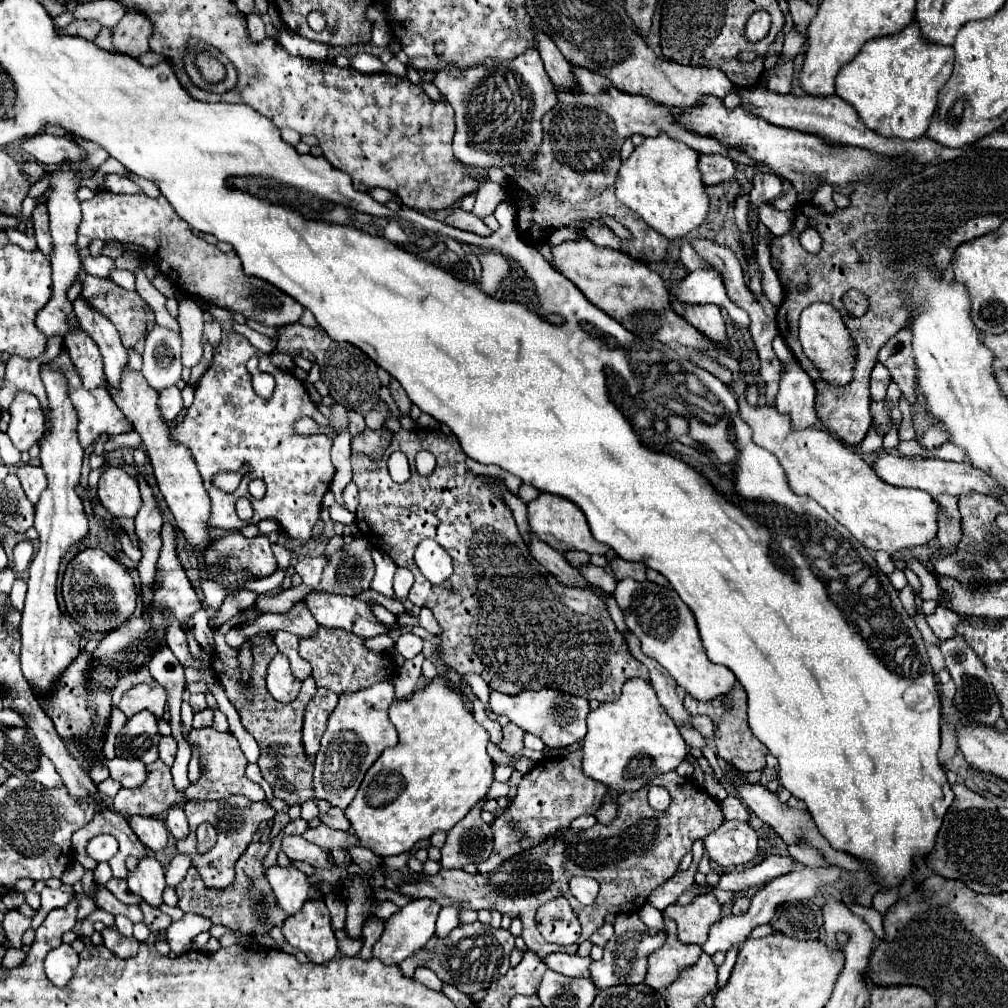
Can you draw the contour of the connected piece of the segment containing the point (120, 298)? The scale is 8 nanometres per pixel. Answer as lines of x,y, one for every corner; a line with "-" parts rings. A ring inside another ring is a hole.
87,275
85,281
83,281
83,291
81,295
95,307
99,309
103,315
107,315
111,319
111,323
117,327
119,335
121,335
121,341
123,341
123,347
125,349
131,349
139,339
145,339
147,333
155,327
155,315
151,311
151,307
141,299
139,293
131,293
131,291
125,291
123,287
119,287
111,277
107,279
101,279
101,277
95,277
95,275

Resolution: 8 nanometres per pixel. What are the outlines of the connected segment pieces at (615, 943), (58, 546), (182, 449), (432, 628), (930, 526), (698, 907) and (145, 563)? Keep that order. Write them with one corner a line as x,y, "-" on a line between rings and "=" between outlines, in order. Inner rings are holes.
619,913
615,921
615,935
605,945
605,953
599,961
591,963
591,977
597,989
607,989
613,985
637,985
645,981
647,975
647,961
649,955
659,949
665,943
667,933
659,931
657,935
651,935
647,925
639,919
637,913
=
41,367
41,379
47,389
49,399
49,417
51,417
51,431
41,443
41,467
47,475
47,489
41,493
35,513
35,529
39,533
39,551
31,561
29,567
29,589
25,597
23,607
23,621
21,621
21,669
23,675
35,695
35,699
47,701
53,697
55,687
65,673
65,669
75,661
75,657
81,653
79,647
79,633
73,629
67,617
59,611
57,599
55,599
55,583
57,583
57,571
61,557
65,551
81,541
89,531
87,513
83,507
83,501
79,499
75,485
81,477
81,461
83,461
83,447
77,441
77,417
71,409
71,401
67,397
67,383
63,381
61,373
49,371
47,367
=
129,365
123,367
119,387
111,387
109,381
105,383
105,387
109,389
113,401
123,411
123,415
133,423
133,429
141,435
143,445
145,445
147,455
153,465
153,473
155,473
159,491
163,493
167,507
171,509
177,527
181,529
181,533
185,535
189,545
195,549
199,559
203,561
205,553
213,547
213,543
211,543
213,527
209,525
211,499
209,499
209,493
203,489
203,479
201,479
201,473
197,469
197,463
195,463
191,451
171,437
171,427
159,411
159,393
147,385
141,371
135,371
=
421,609
419,625
421,625
421,627
425,627
429,633
439,635
439,625
437,625
437,621
435,621
435,617
433,617
433,613
431,613
429,609
=
741,371
739,377
731,381
731,389
739,403
739,417
753,429
753,441
779,459
785,469
787,483
795,493
813,497
871,551
893,555
905,547
925,545
935,537
937,503
927,497
927,493
879,481
879,477
871,473
871,467
827,429
793,429
791,417
787,413
779,413
775,405
749,405
745,395
747,387
745,373
=
705,893
695,897
695,901
685,907
669,905
663,915
675,919
681,943
703,945
707,941
711,925
721,919
721,903
715,899
715,895
=
139,475
139,487
141,487
141,497
143,497
143,505
135,517
135,533
139,537
139,549
143,551
143,557
139,561
139,577
141,577
141,585
143,585
143,607
147,607
147,601
151,601
151,591
149,585
155,577
155,565
157,565
157,557
159,557
159,549
161,549
161,513
159,507
155,503
153,491
147,485
147,481

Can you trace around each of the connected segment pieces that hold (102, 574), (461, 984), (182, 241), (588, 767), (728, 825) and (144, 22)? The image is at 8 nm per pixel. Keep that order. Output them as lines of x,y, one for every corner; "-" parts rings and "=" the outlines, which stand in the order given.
91,547
77,553
63,575
63,599
69,615
89,633
107,633
123,625
137,607
137,589
129,571
103,549
=
469,923
469,925
459,925
449,933
449,937
441,943
435,941
435,937
425,945
427,949
435,949
433,959
427,961
425,965
437,973
441,981
457,985
459,991
473,995
481,989
489,989
493,981
503,977
509,969
509,955
515,945
515,939
511,931
507,929
495,929
489,923
=
101,189
95,191
93,199
81,201
81,213
83,219
77,227
77,235
135,245
137,251
187,297
213,303
229,309
231,313
241,313
245,319
255,319
271,327
297,323
303,315
303,307
293,297
263,279
247,275
235,251
223,253
215,245
209,245
205,239
197,237
163,195
153,199
145,193
117,195
=
635,677
625,681
621,697
615,703
601,703
587,715
587,735
583,739
583,771
585,775
605,783
613,791
637,791
649,783
647,777
657,777
661,773
673,771
685,757
687,745
679,735
679,729
675,729
671,717
663,713
653,685
645,679
=
725,821
703,841
711,861
725,867
749,863
757,855
757,833
743,821
=
129,9
123,19
113,27
115,51
139,57
149,51
149,39
153,35
153,25
147,15
137,9

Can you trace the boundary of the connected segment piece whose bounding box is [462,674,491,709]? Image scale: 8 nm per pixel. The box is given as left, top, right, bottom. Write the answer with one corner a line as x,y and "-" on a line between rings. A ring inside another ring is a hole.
469,674
463,676
462,679
469,683
473,693
481,700
486,708
490,709
488,700
491,690
482,677
476,674

